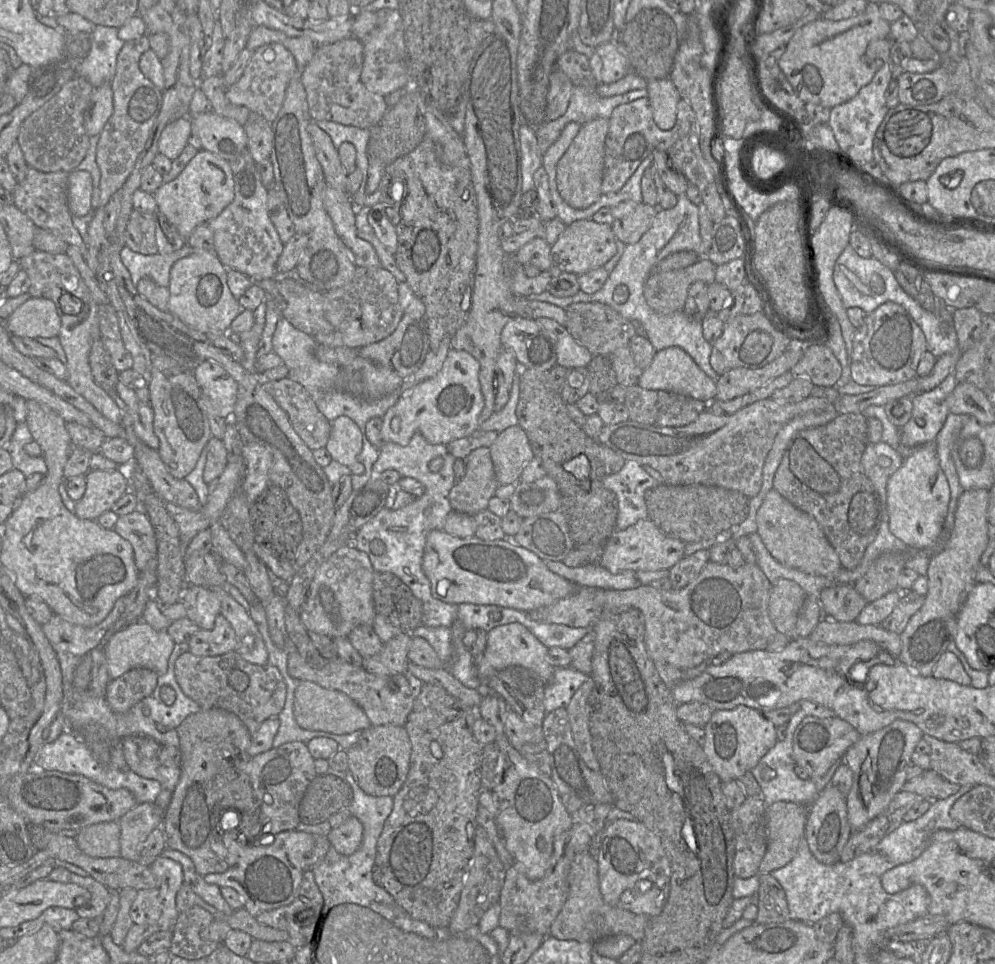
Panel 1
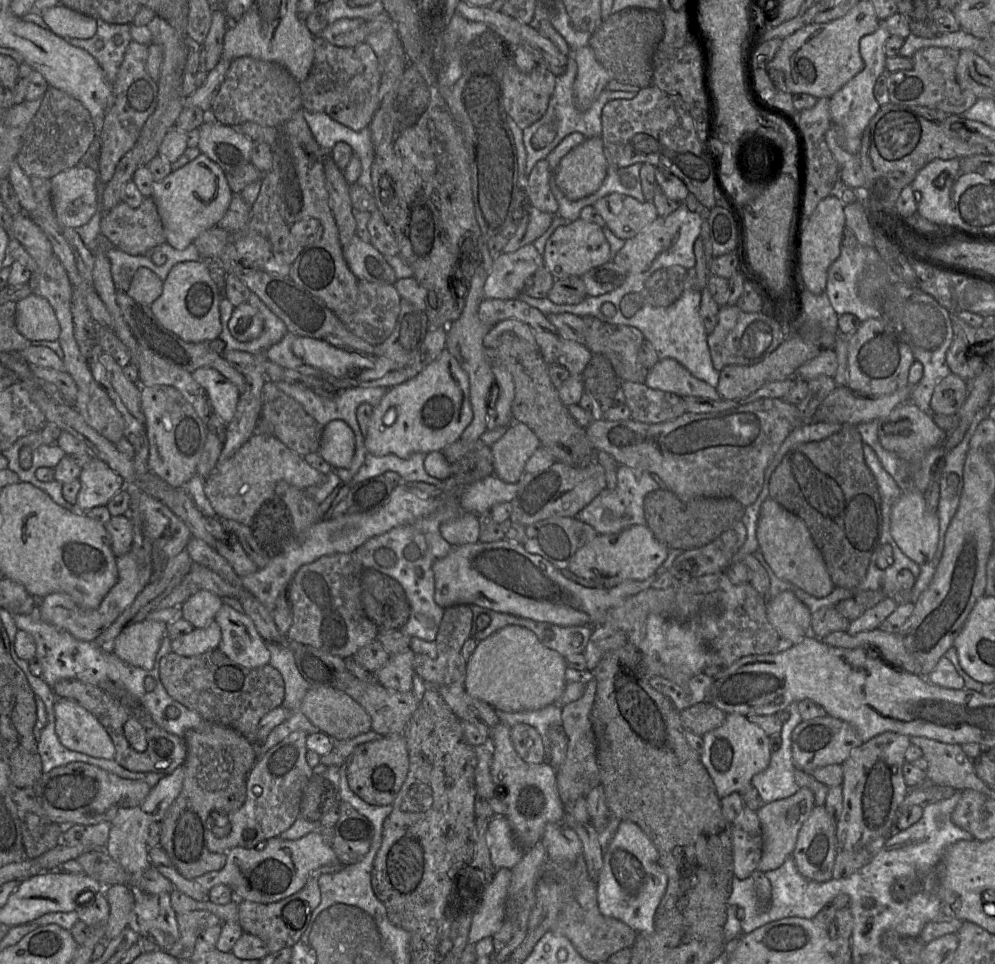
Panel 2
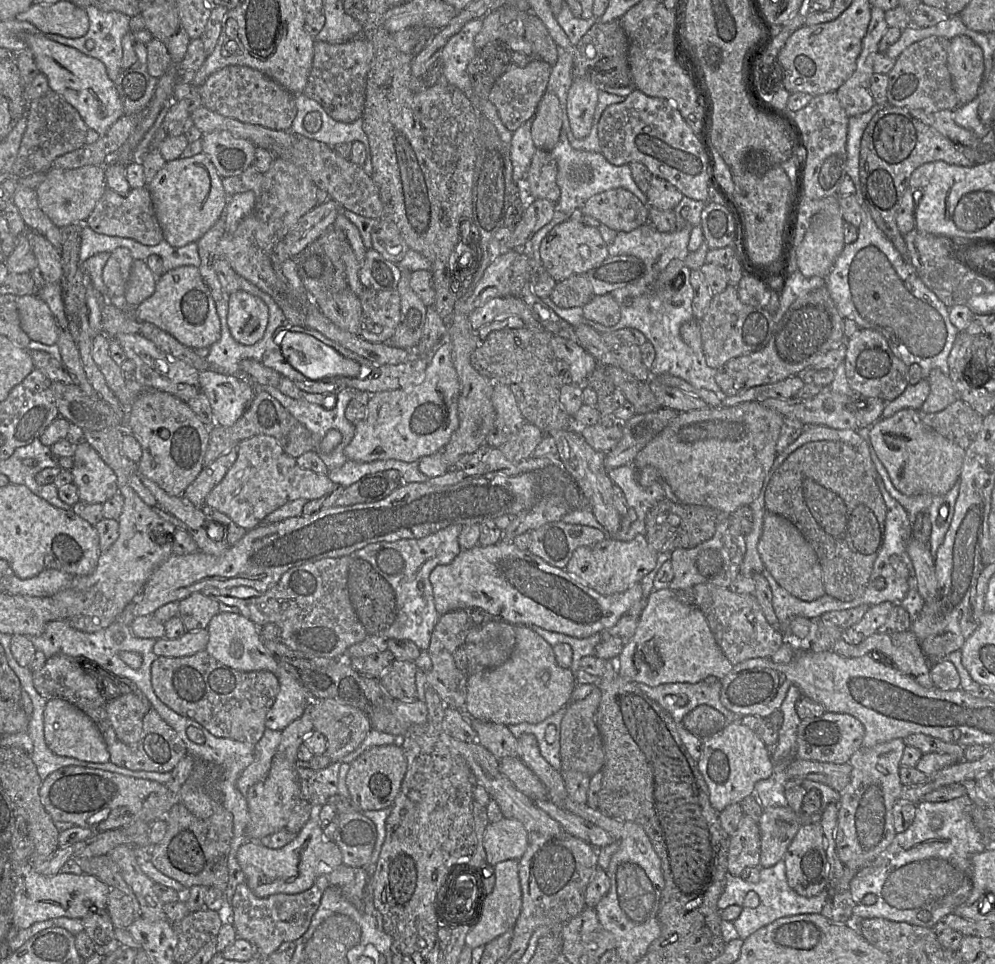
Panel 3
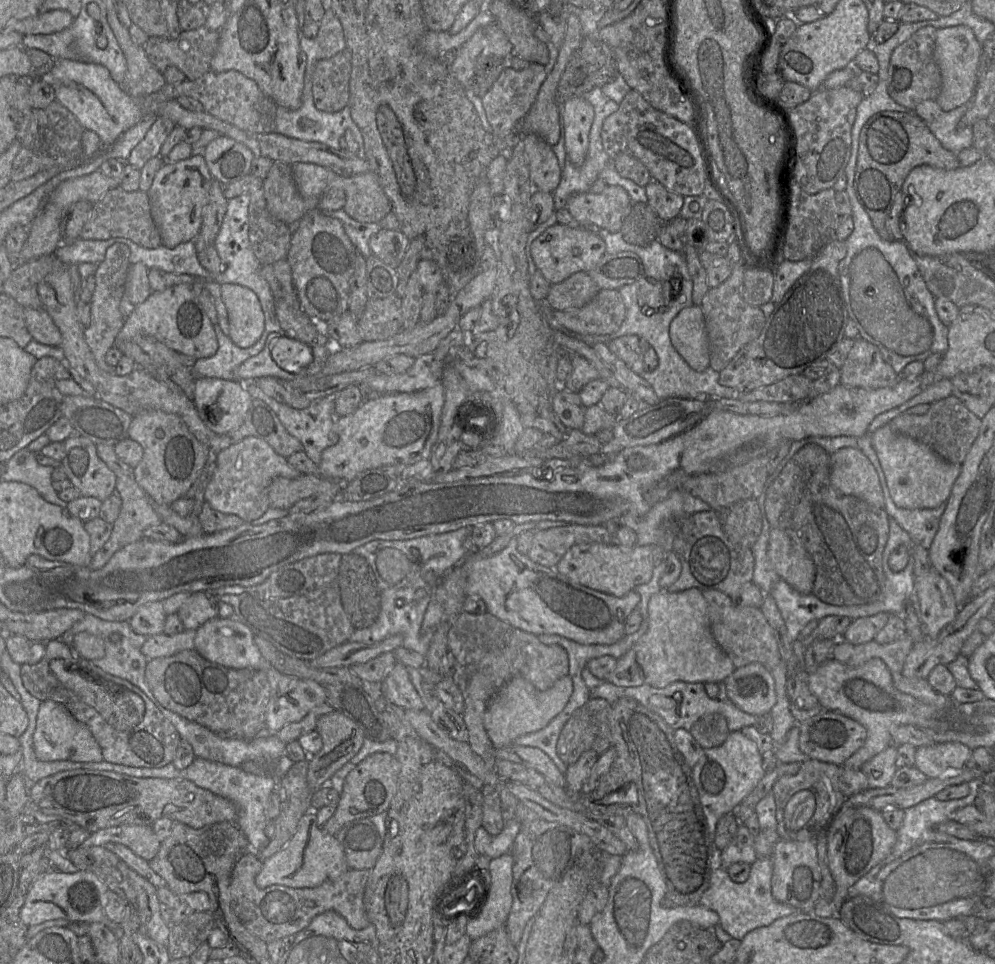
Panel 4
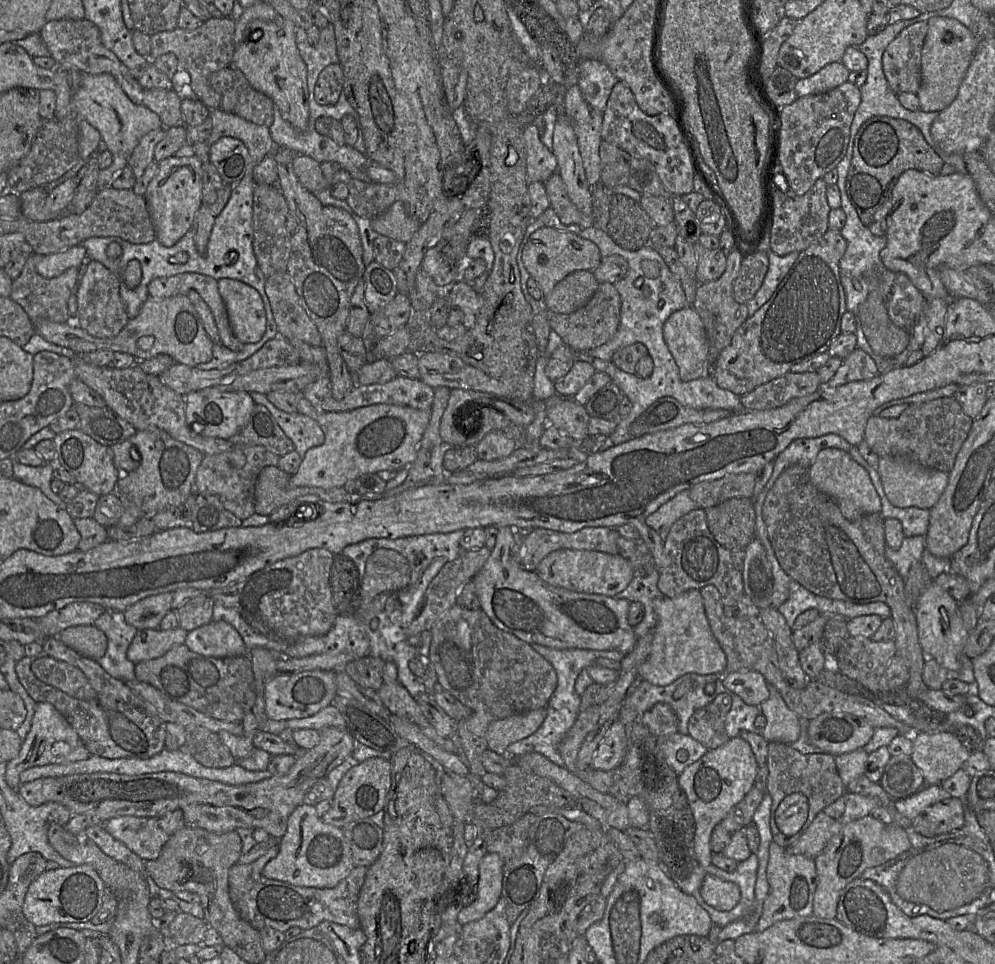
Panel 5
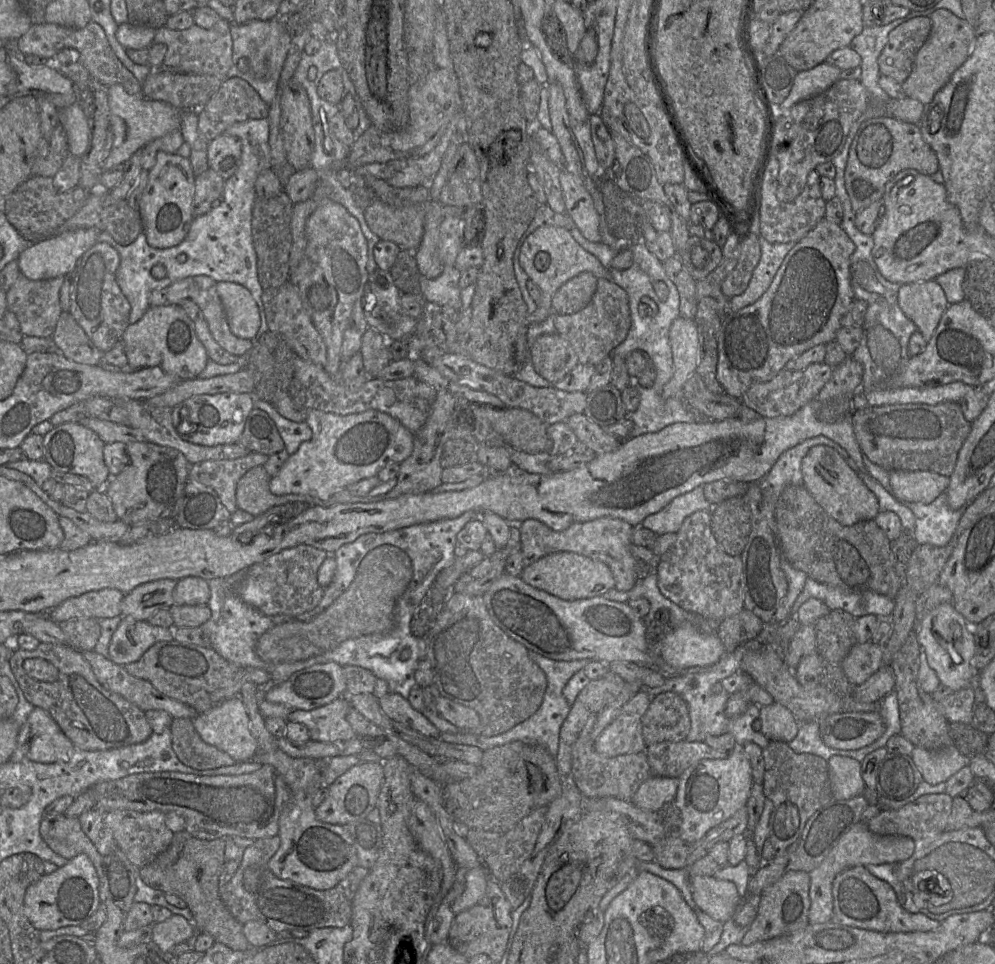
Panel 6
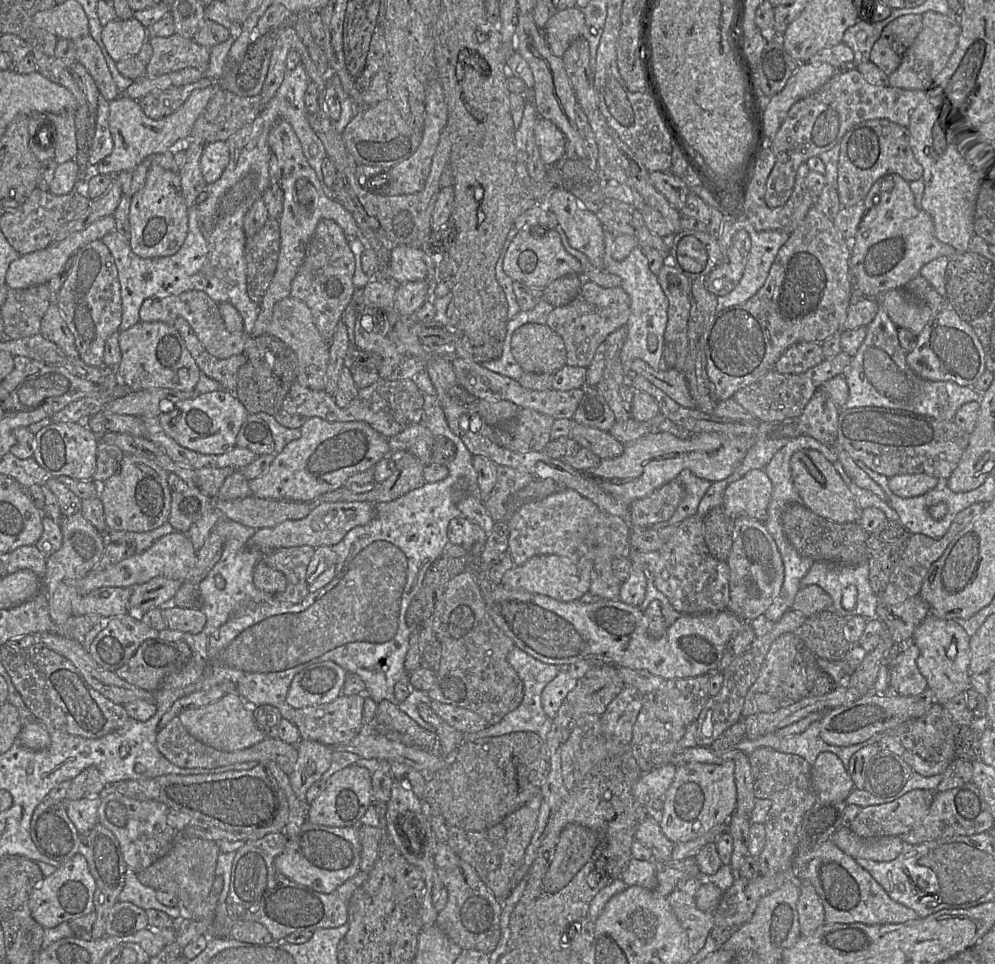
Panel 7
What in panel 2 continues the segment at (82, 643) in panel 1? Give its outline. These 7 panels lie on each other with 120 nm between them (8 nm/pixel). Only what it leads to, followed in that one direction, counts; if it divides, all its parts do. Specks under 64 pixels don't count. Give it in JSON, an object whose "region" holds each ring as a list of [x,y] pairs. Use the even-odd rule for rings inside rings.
{"region":[[[128,552],[116,557],[116,565],[118,580],[97,608],[83,609],[67,594],[54,592],[39,600],[39,616],[41,619],[57,628],[69,632],[78,640],[95,641],[95,639],[131,605],[137,595],[146,586],[143,585],[139,579],[138,566],[132,553]]]}

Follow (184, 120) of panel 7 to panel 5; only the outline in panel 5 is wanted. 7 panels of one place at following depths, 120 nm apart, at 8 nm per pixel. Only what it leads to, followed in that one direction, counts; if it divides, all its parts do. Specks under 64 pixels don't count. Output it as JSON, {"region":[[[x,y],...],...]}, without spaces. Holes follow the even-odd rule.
{"region":[[[83,73],[80,86],[73,96],[72,112],[99,131],[102,146],[112,153],[111,165],[98,173],[99,190],[110,187],[113,178],[127,166],[130,154],[141,138],[150,131],[163,126],[160,117],[155,112],[132,102],[116,79],[108,73]]]}

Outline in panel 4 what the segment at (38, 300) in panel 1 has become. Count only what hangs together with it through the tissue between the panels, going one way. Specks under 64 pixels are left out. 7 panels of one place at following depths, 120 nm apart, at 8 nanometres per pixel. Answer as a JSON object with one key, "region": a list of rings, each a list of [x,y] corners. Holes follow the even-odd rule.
{"region":[[[24,309],[26,327],[32,338],[44,345],[58,347],[62,343],[60,330],[44,309]]]}

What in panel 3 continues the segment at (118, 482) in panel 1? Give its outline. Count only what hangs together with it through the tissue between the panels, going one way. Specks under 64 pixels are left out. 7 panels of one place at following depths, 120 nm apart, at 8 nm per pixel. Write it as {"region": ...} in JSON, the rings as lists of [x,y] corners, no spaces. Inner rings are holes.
{"region":[[[85,440],[76,444],[73,461],[71,474],[79,501],[103,504],[119,492],[115,472]]]}

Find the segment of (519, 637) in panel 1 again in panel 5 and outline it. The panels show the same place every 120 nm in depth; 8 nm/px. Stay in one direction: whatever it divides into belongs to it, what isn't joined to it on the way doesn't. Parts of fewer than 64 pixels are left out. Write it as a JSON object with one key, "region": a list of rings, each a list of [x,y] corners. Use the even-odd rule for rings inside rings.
{"region":[[[540,708],[493,721],[486,733],[488,749],[506,754],[510,744],[533,734],[544,722],[546,714],[546,709]]]}

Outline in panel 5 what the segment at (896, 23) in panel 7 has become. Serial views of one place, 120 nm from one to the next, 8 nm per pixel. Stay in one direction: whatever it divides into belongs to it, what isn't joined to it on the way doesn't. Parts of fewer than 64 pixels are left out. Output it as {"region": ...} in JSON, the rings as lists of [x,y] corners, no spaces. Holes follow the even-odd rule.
{"region":[[[928,21],[904,28],[883,53],[883,72],[891,90],[916,94],[920,88],[922,48],[928,32]]]}

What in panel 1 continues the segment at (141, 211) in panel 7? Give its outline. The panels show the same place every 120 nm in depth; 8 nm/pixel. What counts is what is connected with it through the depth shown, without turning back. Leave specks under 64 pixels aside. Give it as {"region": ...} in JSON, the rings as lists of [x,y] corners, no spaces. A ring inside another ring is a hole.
{"region":[[[200,149],[175,179],[163,183],[153,193],[157,210],[175,227],[178,234],[187,240],[197,225],[215,218],[233,201],[233,176],[229,161]]]}

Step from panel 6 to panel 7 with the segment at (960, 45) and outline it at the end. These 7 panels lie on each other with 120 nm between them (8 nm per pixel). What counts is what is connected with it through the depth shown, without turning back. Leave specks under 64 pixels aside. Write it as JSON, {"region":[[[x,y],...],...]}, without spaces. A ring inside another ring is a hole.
{"region":[[[928,11],[922,16],[923,24],[920,33],[904,54],[897,69],[887,76],[886,85],[890,88],[926,92],[933,85],[956,49],[961,33],[961,26],[956,16],[934,11]]]}

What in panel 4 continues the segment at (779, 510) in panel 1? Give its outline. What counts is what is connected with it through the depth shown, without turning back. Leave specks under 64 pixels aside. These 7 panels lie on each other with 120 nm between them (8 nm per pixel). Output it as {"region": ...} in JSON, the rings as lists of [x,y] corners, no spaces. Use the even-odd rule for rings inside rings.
{"region":[[[771,528],[767,556],[778,577],[801,594],[811,594],[815,579],[815,565],[797,538]]]}

